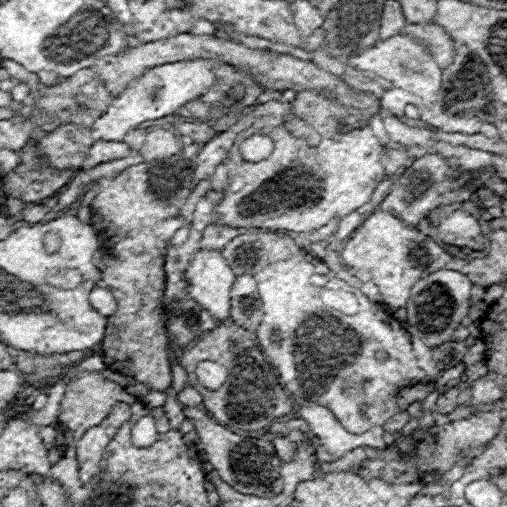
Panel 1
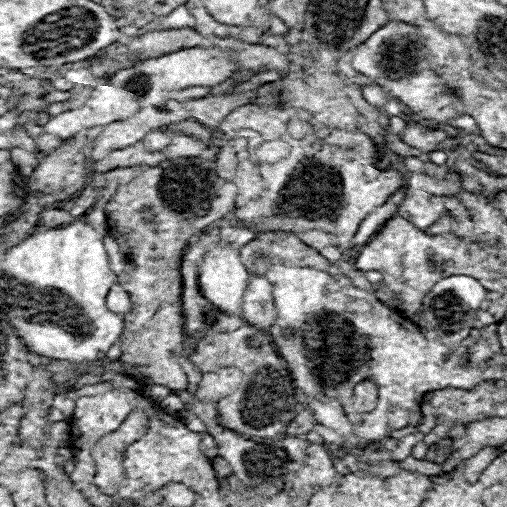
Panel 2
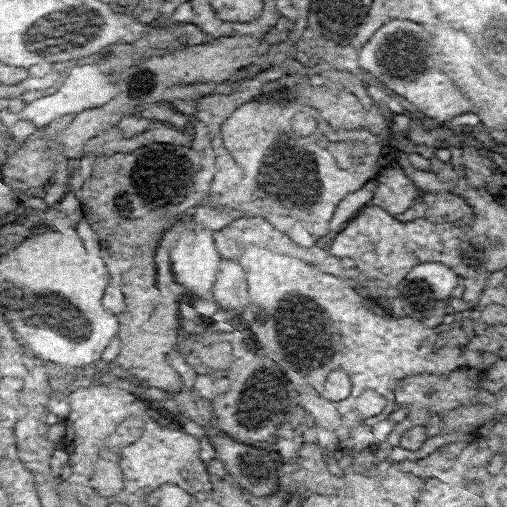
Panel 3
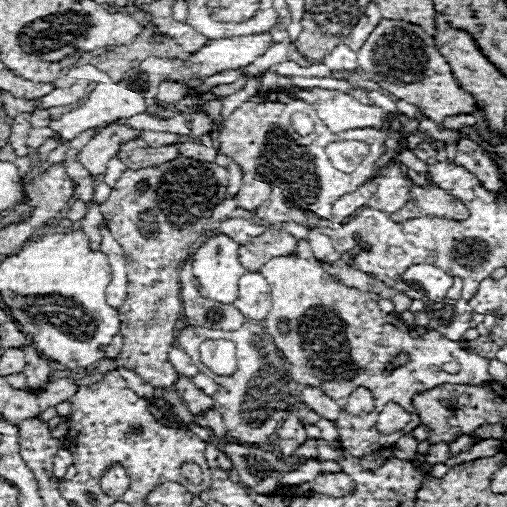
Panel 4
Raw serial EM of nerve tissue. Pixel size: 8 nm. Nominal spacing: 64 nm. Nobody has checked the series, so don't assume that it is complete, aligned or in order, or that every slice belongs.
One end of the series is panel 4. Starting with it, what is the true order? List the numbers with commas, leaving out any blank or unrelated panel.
4, 3, 2, 1

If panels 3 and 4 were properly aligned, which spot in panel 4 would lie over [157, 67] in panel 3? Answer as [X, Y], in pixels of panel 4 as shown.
[154, 68]

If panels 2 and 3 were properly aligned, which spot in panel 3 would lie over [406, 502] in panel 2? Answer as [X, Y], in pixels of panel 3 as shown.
[402, 505]

